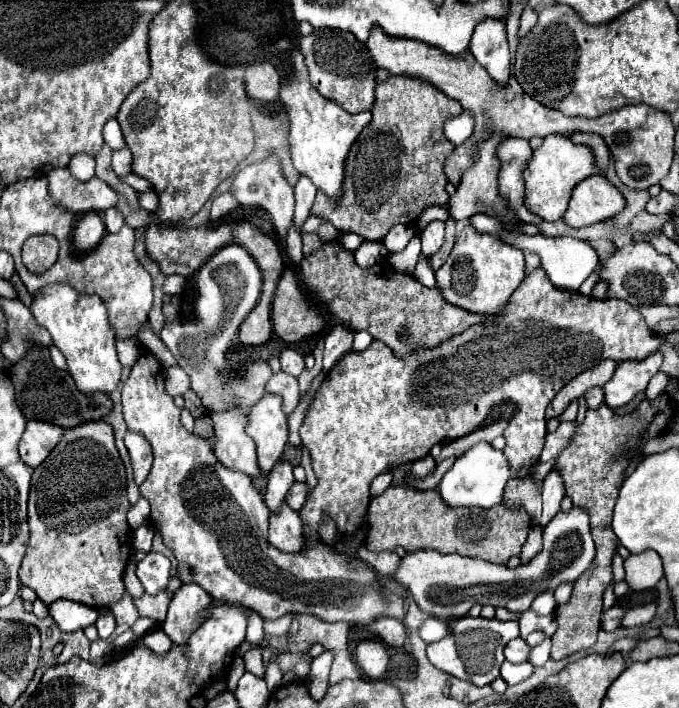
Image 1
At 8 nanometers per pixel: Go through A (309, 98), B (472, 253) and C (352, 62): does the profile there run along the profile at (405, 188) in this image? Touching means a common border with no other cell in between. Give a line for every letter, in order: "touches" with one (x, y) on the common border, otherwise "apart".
A: touches (346, 163)
B: apart
C: touches (374, 89)

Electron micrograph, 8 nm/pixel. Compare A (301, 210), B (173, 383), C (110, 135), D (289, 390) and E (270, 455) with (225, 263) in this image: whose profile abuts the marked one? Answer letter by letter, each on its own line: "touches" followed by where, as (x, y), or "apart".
A: apart
B: touches (186, 373)
C: apart
D: touches (266, 383)
E: touches (251, 437)

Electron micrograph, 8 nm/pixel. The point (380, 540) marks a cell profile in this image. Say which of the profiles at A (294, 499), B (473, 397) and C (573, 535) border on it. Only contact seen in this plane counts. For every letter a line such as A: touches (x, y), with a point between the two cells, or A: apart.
A: apart
B: touches (518, 508)
C: touches (459, 554)

